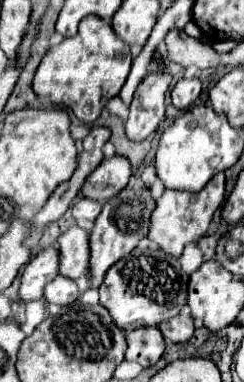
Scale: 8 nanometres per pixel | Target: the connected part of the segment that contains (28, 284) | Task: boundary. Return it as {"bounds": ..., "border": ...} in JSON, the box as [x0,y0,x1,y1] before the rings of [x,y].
{"bounds":[19,248,59,302],"border":[[[43,248],[23,270],[19,296],[23,302],[31,302],[43,296],[45,286],[59,276],[59,248]]]}

